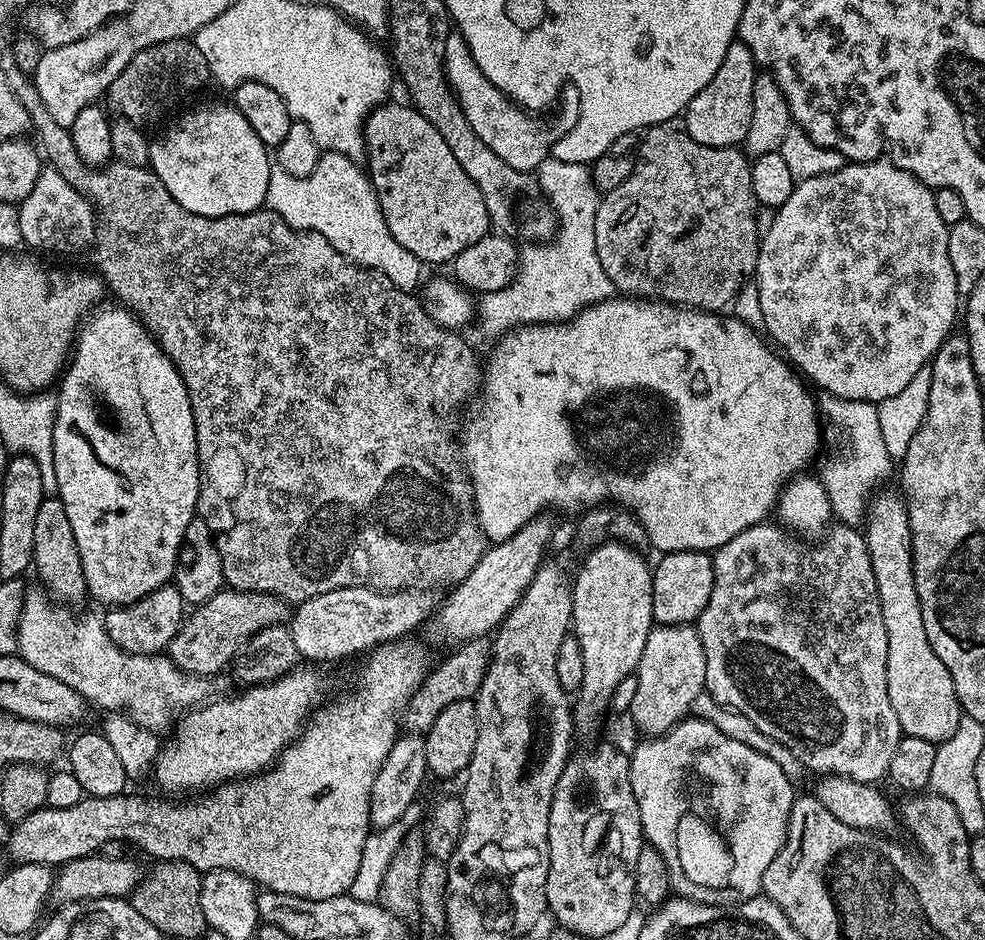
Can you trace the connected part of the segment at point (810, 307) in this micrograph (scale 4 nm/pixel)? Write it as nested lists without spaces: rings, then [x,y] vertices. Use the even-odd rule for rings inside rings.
[[[873,160],[871,164],[848,162],[830,174],[799,181],[786,202],[775,211],[776,217],[771,223],[771,229],[765,237],[760,238],[760,253],[754,277],[758,294],[762,298],[763,327],[768,328],[767,335],[776,339],[775,347],[790,358],[801,377],[807,378],[813,385],[816,383],[821,388],[821,393],[840,399],[860,399],[876,405],[886,398],[894,398],[894,394],[901,392],[914,379],[918,370],[929,367],[942,342],[953,335],[955,328],[952,327],[955,324],[957,327],[958,313],[962,308],[962,297],[954,278],[954,266],[950,266],[949,225],[942,222],[934,207],[933,189],[923,184],[912,172],[902,170],[886,160]]]

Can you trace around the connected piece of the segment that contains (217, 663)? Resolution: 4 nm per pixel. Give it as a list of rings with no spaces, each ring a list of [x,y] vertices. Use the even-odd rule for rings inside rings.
[[[221,590],[199,606],[187,613],[186,619],[176,631],[174,639],[168,643],[166,655],[191,676],[213,678],[227,669],[235,661],[241,648],[258,630],[275,624],[283,625],[289,619],[290,608],[278,596],[261,592],[237,592]]]

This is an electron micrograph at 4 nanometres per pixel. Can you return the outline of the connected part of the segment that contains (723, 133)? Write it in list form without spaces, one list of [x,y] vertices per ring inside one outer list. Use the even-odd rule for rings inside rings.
[[[739,38],[733,40],[730,50],[726,50],[726,58],[722,58],[722,66],[698,94],[688,103],[682,113],[682,119],[690,138],[694,142],[702,142],[702,146],[715,148],[735,148],[743,145],[746,130],[750,130],[750,114],[754,114],[754,82],[758,75],[758,65],[754,54],[750,54],[750,46],[746,46]]]

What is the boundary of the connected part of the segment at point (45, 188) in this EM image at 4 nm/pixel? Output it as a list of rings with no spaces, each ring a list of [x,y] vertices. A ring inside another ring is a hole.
[[[50,167],[41,170],[38,182],[34,182],[34,190],[30,190],[30,195],[18,205],[18,226],[21,241],[37,248],[32,249],[37,253],[76,256],[87,248],[89,251],[96,243],[96,222],[91,204],[74,190],[74,186],[70,186],[70,182],[66,182],[66,178],[62,178],[62,174]]]

